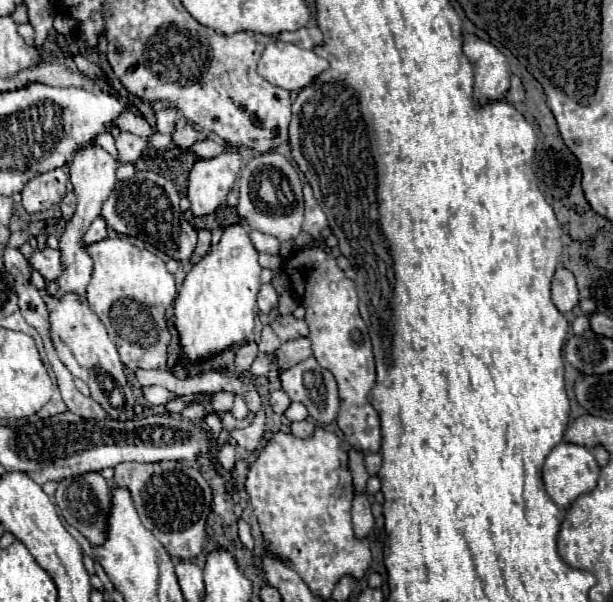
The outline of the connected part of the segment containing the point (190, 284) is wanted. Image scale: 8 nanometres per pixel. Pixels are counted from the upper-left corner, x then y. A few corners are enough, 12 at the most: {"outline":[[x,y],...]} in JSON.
{"outline":[[243,223],[175,299],[185,359],[253,333],[261,269]]}

